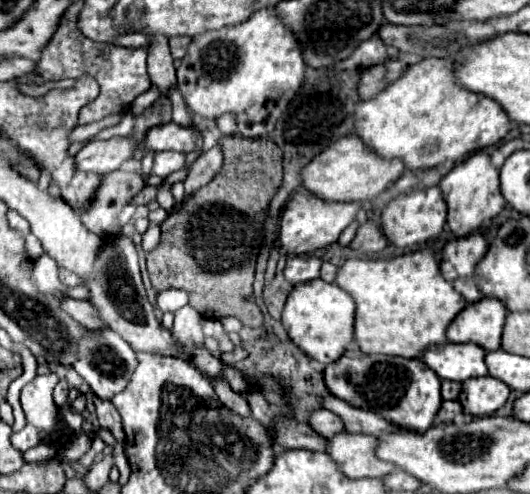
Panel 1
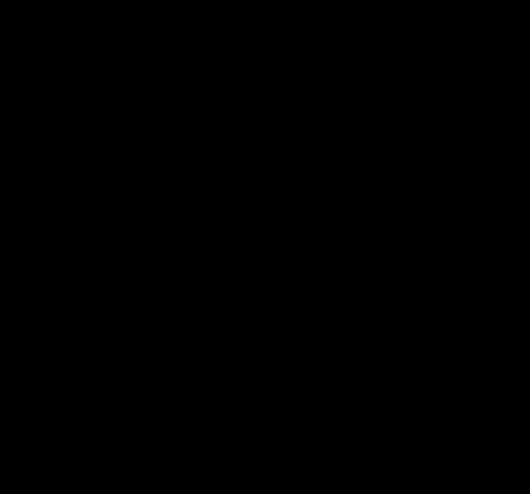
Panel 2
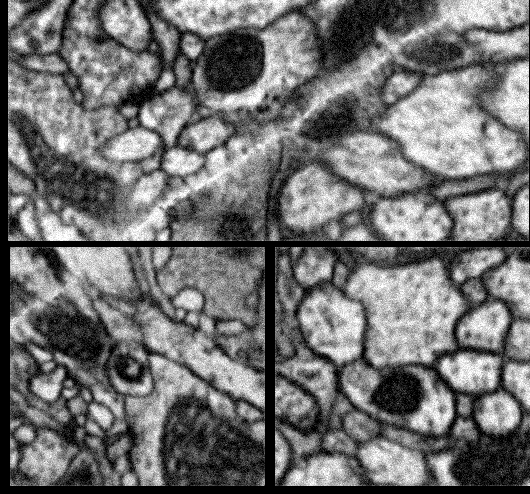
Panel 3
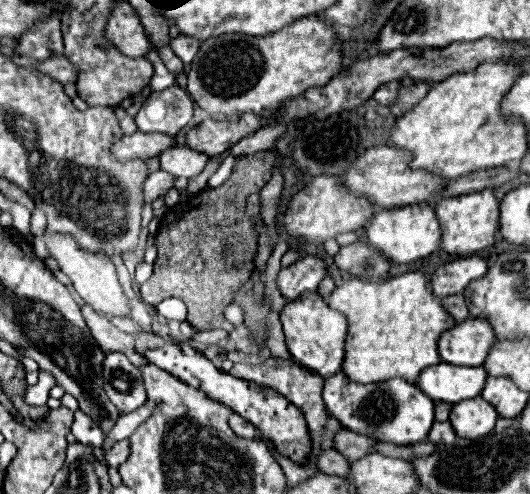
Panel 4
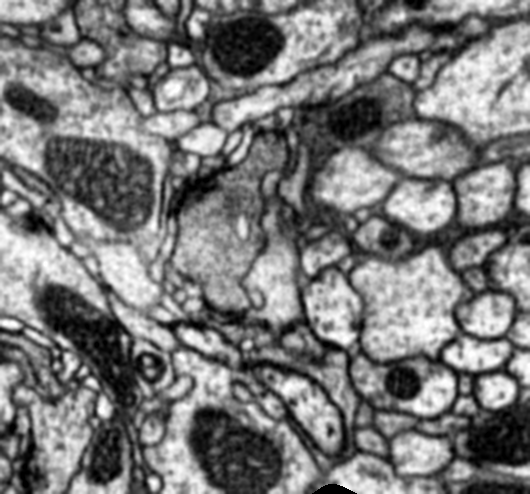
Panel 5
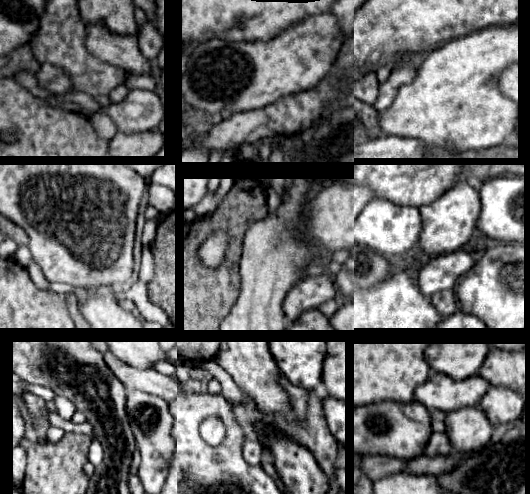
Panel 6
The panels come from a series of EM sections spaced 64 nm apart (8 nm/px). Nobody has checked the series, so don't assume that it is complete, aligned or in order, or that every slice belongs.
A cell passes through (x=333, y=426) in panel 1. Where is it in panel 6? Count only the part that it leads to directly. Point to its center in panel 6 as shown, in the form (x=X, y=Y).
(x=379, y=467)

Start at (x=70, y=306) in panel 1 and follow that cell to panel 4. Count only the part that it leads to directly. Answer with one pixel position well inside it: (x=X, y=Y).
(x=112, y=340)

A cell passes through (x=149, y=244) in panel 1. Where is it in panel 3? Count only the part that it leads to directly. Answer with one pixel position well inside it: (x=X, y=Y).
(x=161, y=255)

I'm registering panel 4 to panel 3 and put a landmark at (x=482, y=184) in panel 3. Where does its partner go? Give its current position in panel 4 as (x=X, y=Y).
(x=474, y=184)

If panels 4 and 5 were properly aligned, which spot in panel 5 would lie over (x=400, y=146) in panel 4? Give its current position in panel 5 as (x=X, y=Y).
(x=417, y=120)

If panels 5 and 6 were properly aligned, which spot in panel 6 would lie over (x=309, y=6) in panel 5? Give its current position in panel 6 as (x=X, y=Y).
(x=283, y=33)

